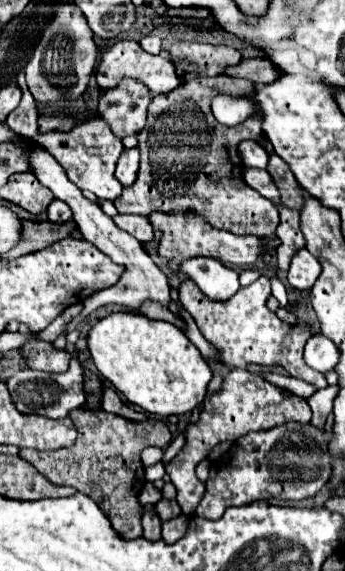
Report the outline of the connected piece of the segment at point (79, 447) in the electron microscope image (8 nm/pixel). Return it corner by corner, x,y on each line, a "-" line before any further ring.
73,409
69,417
77,427
79,437
73,447
65,449
63,453
55,451
49,455
53,457
53,465
49,465
49,473
47,473
49,481
53,485
73,487
85,493
87,497
91,497
93,501
97,501
97,505
101,505
101,511
107,513
115,531
123,539
141,537
143,505
139,503
137,495
143,489
145,473
139,455
145,447
151,445
165,449
173,439
169,427
161,421
129,421
125,417
107,413
103,409
95,409
95,411

